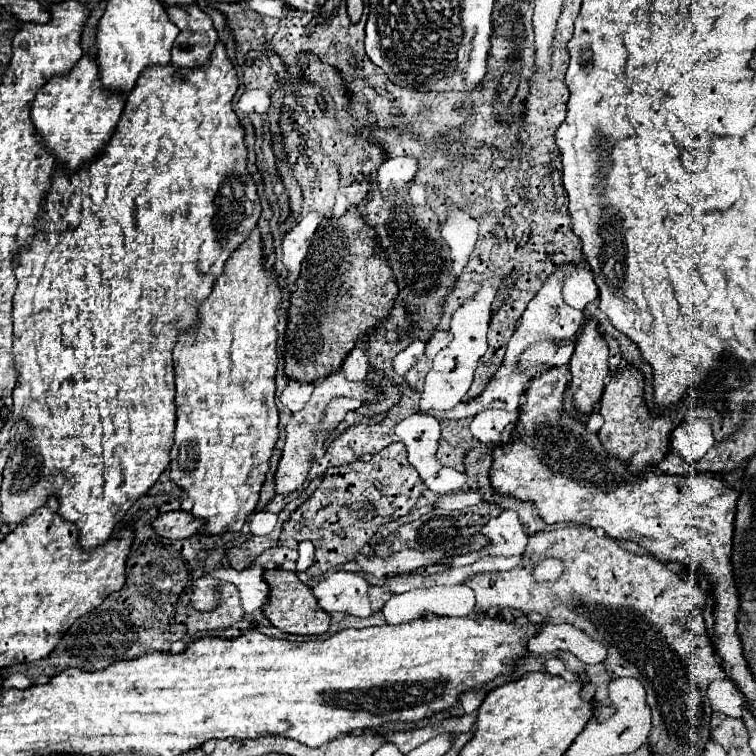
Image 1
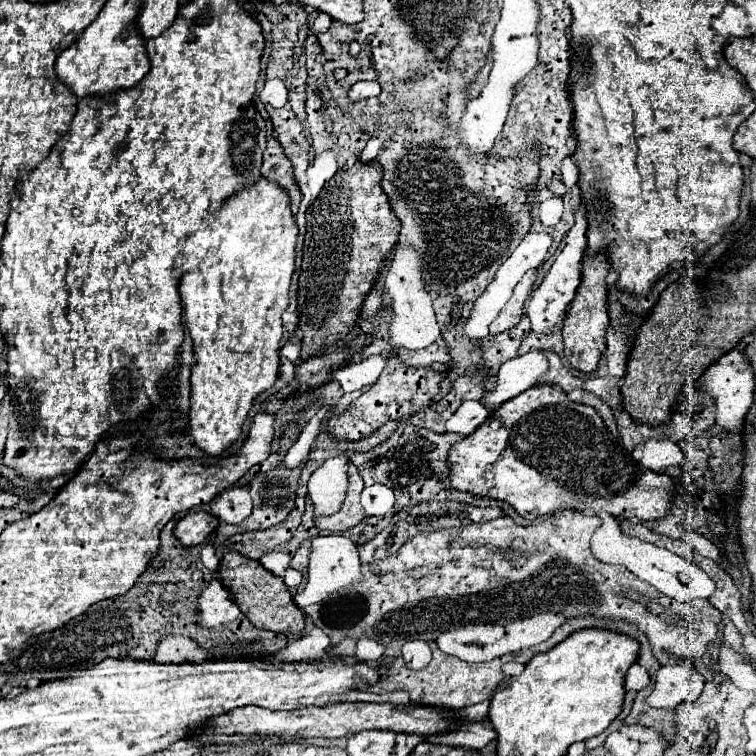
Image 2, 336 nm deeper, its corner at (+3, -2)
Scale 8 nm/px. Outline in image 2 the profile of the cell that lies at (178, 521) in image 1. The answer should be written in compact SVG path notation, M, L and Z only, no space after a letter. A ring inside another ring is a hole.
M198 511L180 519L174 533L184 545L200 545L216 527L218 527L218 519L212 513Z

